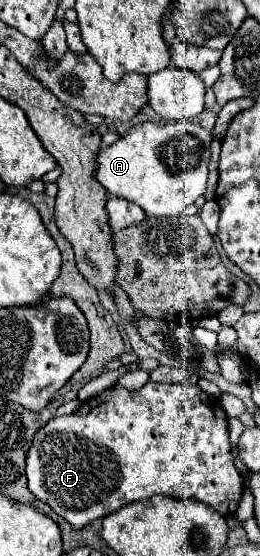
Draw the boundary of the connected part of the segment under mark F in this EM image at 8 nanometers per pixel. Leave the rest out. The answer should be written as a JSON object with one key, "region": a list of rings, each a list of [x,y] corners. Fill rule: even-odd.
{"region":[[[150,380],[140,390],[112,386],[82,402],[74,414],[54,416],[34,436],[26,456],[26,476],[30,492],[74,528],[84,528],[92,520],[156,494],[194,498],[222,516],[230,516],[236,512],[244,490],[244,480],[234,466],[230,450],[228,418],[216,396],[192,384],[158,384]]]}

